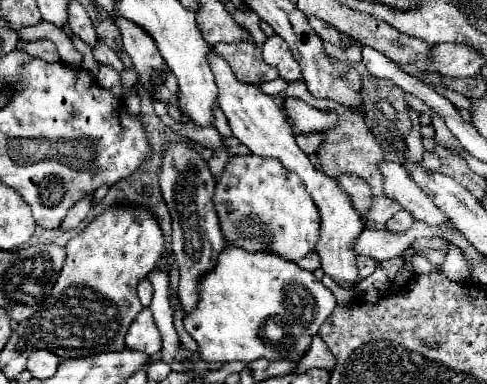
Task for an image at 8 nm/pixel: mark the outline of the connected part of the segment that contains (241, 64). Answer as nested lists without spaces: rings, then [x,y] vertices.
[[[221,42],[221,44],[213,46],[213,52],[231,66],[231,70],[239,82],[261,84],[261,82],[277,78],[277,70],[273,70],[273,66],[265,66],[265,62],[261,62],[261,52],[259,52],[257,44],[251,44],[251,42],[223,44]]]

